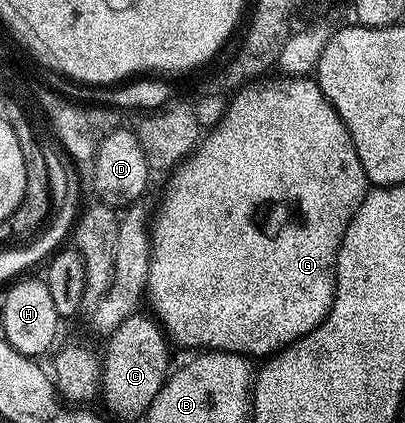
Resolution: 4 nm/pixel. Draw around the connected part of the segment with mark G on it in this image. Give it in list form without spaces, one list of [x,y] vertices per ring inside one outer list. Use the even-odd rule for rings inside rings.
[[[286,78],[283,84],[270,84],[267,88],[247,86],[229,101],[221,122],[209,133],[210,136],[199,143],[196,151],[181,165],[178,188],[166,196],[162,210],[152,220],[152,243],[150,246],[150,269],[148,270],[148,300],[154,303],[153,313],[160,321],[167,337],[186,348],[213,350],[216,352],[241,353],[246,358],[252,356],[269,357],[295,344],[302,336],[307,336],[330,313],[334,304],[336,287],[336,265],[338,251],[348,222],[358,209],[358,203],[368,191],[367,178],[362,173],[356,146],[344,126],[338,111],[324,98],[317,79]]]

